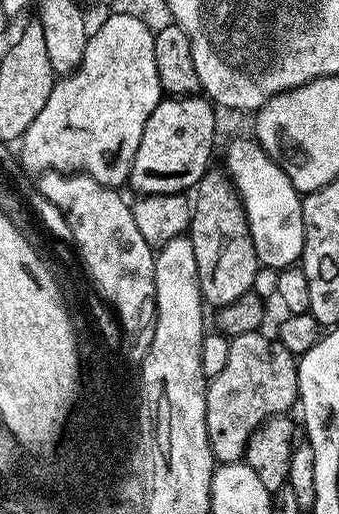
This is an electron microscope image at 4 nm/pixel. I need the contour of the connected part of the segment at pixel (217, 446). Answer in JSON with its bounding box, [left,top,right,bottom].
[205,330,299,463]

